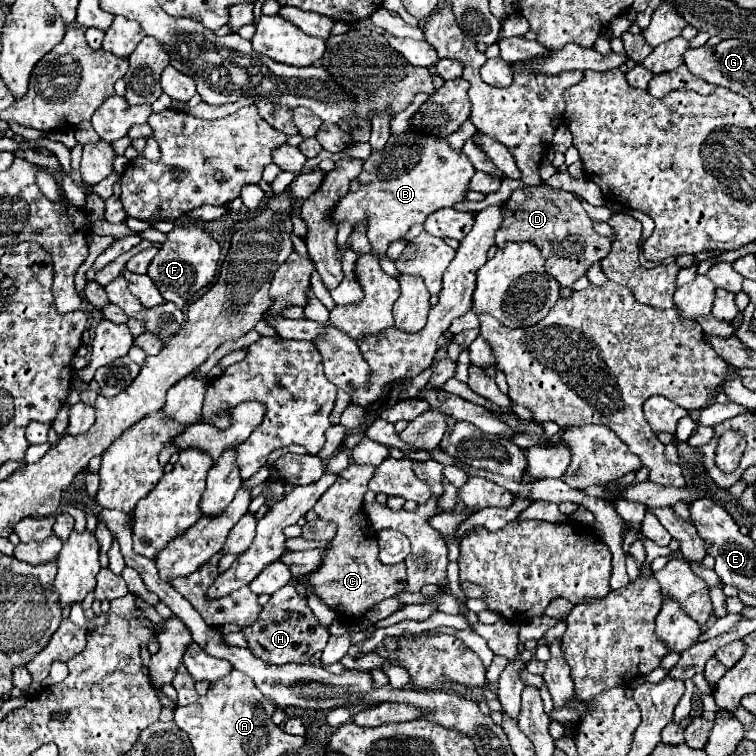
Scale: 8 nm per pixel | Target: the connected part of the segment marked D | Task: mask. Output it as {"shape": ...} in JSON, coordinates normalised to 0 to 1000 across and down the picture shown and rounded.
{"shape":[[[724,243],[681,251],[665,270],[665,286],[665,302],[655,310],[657,325],[687,317],[705,320],[718,333],[724,360],[742,378],[755,378],[761,370],[776,362],[784,347],[798,344],[808,333],[808,317],[784,304],[782,288],[755,254],[734,251]]]}

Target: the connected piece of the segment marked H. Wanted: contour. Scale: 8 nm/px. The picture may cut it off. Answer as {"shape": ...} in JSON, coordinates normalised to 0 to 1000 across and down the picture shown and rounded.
{"shape":[[[385,770],[358,788],[343,820],[321,831],[321,839],[329,849],[332,862],[337,862],[337,868],[358,878],[403,878],[411,873],[414,865],[425,862],[435,847],[435,833],[419,820],[419,815],[406,802],[406,794],[393,783],[393,775]]]}

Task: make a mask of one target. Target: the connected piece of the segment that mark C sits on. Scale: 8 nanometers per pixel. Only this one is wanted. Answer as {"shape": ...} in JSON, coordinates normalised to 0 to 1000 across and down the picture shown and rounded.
{"shape":[[[462,614],[454,624],[448,624],[443,640],[419,661],[417,672],[406,677],[406,688],[425,685],[443,690],[446,709],[438,714],[433,725],[427,751],[409,762],[409,770],[417,786],[446,812],[483,812],[496,796],[517,791],[538,778],[536,746],[512,749],[501,741],[501,725],[496,714],[496,701],[488,693],[485,680],[480,677],[480,653],[485,651],[485,640],[496,624],[496,616],[475,616]]]}

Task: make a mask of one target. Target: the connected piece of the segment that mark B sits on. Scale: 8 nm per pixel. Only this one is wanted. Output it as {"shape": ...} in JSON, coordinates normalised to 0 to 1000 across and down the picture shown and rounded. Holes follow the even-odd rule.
{"shape":[[[538,172],[528,180],[515,180],[512,190],[480,217],[478,235],[464,241],[462,257],[440,278],[443,296],[459,291],[464,299],[485,291],[485,315],[491,325],[507,339],[520,317],[536,312],[546,296],[560,296],[575,278],[602,272],[615,265],[620,251],[620,238],[628,222],[623,212],[594,193],[589,183],[554,177],[552,172]],[[507,233],[507,238],[504,238]]]}

